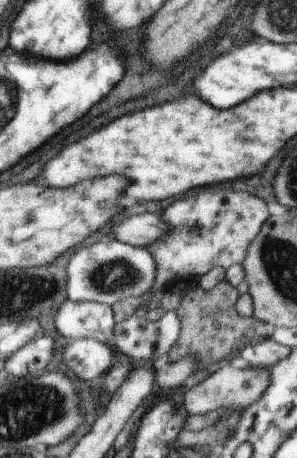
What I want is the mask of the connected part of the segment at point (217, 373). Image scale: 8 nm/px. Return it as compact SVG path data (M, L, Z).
M241 358L221 361L220 364L211 371L204 373L197 380L192 380L186 387L181 406L193 414L207 414L212 410L223 409L246 409L255 404L261 394L267 390L270 380L270 369L253 365L243 366Z

